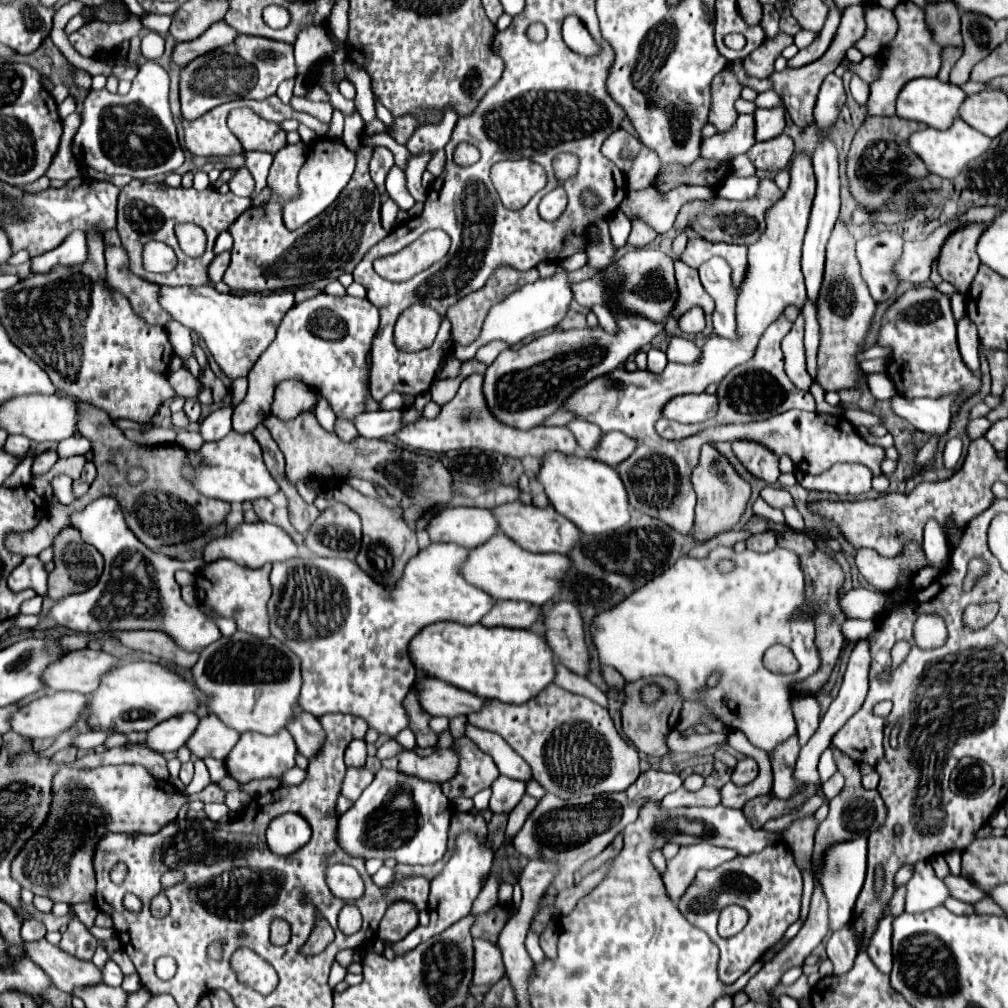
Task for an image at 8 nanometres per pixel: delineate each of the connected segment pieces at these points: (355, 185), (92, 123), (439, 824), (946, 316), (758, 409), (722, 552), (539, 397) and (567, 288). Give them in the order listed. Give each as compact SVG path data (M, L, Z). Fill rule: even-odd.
M355 112L353 116L345 116L345 134L343 142L355 152L357 166L353 178L343 188L335 204L317 216L303 228L291 232L285 228L282 218L282 206L287 200L299 195L297 172L305 162L307 148L305 144L287 144L275 154L273 166L269 170L267 186L273 190L270 201L264 205L253 206L245 210L231 226L231 236L235 238L231 264L223 276L223 282L231 290L247 290L247 292L273 292L283 288L297 288L301 284L309 284L321 278L337 278L341 274L351 274L353 268L363 260L371 246L381 242L387 232L381 226L381 200L377 186L369 176L369 158L371 150L359 142L357 132L363 130L363 120Z
M147 60L133 80L131 92L125 96L91 90L83 102L81 126L73 138L73 154L81 164L109 176L129 174L149 180L175 172L185 156L177 142L177 128L169 110L169 74L165 68L155 60Z
M381 768L375 774L375 780L365 788L361 798L339 816L339 844L351 856L369 858L395 858L401 864L435 864L443 858L447 850L447 828L453 808L451 802L441 792L441 784L419 780L417 776L405 776L403 772Z
M913 288L907 290L883 316L879 344L893 350L887 374L897 386L897 392L907 398L943 398L957 394L953 404L953 416L965 400L981 388L981 378L973 376L963 364L957 350L957 324L951 312L949 296L935 288Z
M781 314L779 320L775 320L775 324L771 324L765 330L759 340L757 352L755 356L737 366L733 372L729 372L721 384L719 384L719 390L717 390L717 398L719 398L719 412L715 418L703 422L703 424L679 424L679 422L671 422L667 418L661 418L657 424L655 424L655 430L659 436L663 436L665 440L683 440L687 436L693 436L701 430L705 430L707 426L711 424L719 424L719 422L751 422L751 420L765 420L769 416L775 416L775 414L781 414L781 412L787 412L791 408L799 408L799 410L809 410L809 412L815 412L817 406L815 406L815 400L809 392L803 392L799 390L789 378L787 374L783 372L783 351L781 349L781 341L787 332L791 332L793 328L793 322Z
M721 546L719 550L711 550L705 558L679 558L675 566L655 576L643 588L633 592L625 602L609 612L599 614L591 632L601 664L619 670L625 682L667 676L677 682L677 692L683 700L701 700L709 716L719 720L727 730L739 730L753 746L771 752L775 744L781 744L795 732L793 712L789 710L791 686L813 676L821 668L813 622L815 606L811 600L807 600L805 578L797 552L779 546L765 554L749 550L735 552L733 548ZM719 556L735 560L735 570L731 574L717 572L715 562ZM775 644L783 644L795 654L801 666L799 672L791 676L779 676L763 666L761 660L765 650ZM715 670L723 672L723 680L715 688L707 688L705 680Z
M619 316L617 326L617 336L609 336L601 328L557 330L531 340L523 348L503 350L487 368L483 380L489 410L501 422L519 430L541 426L549 416L561 410L565 400L583 388L583 384L615 370L663 330L663 324L639 316Z
M557 264L557 272L551 278L543 278L543 280L539 278L533 284L525 284L523 288L519 288L511 296L507 296L503 302L495 304L495 308L491 308L491 312L483 324L483 332L481 332L479 340L475 340L469 346L455 346L453 356L459 362L467 362L467 360L475 358L475 352L479 346L483 346L491 340L505 340L507 344L513 346L527 336L545 332L547 328L557 326L565 318L571 300L573 300L573 292L571 292L571 284L567 280L567 270L561 264Z

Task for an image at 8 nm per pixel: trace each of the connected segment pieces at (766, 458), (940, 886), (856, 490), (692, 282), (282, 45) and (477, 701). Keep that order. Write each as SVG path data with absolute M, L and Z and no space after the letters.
M733 442L733 452L739 458L739 462L759 480L767 482L767 484L775 484L779 478L779 462L777 456L773 452L769 452L767 448L753 444L753 442Z
M917 862L915 874L907 882L907 902L905 912L927 912L931 908L943 906L949 898L949 888L939 880L929 862Z
M835 464L831 470L817 476L807 476L803 472L795 474L805 490L833 492L839 496L863 496L871 492L873 474L863 464Z
M681 260L675 261L675 277L677 280L677 290L679 290L679 304L673 312L673 316L679 316L691 308L691 306L701 306L707 314L713 312L713 300L707 296L703 290L697 270L689 268Z
M241 34L233 44L207 52L181 70L183 118L195 120L205 112L209 112L211 108L239 98L265 100L267 96L273 96L277 92L283 80L295 76L297 76L297 66L293 58L293 44Z
M425 678L417 682L419 686L419 702L425 712L431 716L469 716L471 712L479 712L483 704L487 702L481 696L475 696L471 692L465 692L457 686L451 686L437 678Z

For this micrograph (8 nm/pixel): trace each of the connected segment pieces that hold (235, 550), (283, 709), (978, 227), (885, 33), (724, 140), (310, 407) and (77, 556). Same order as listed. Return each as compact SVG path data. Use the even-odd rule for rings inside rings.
M243 522L233 532L233 536L223 536L223 538L217 538L215 542L211 542L203 552L203 558L205 558L205 562L213 562L213 560L219 560L219 558L231 558L241 566L261 568L263 564L299 558L299 546L279 526L273 526L273 524L267 524L267 522L257 522L257 524Z
M235 632L203 648L199 662L193 666L193 680L209 696L209 708L221 722L237 732L261 734L277 734L295 720L303 684L299 656L295 652L273 636L261 640L245 632Z
M987 222L979 224L965 224L963 228L957 228L945 242L937 258L937 270L943 280L951 282L959 288L961 294L965 294L981 266L981 260L977 256L977 242L979 236L987 230Z
M879 4L865 6L865 20L867 20L867 32L855 44L855 48L859 48L863 56L875 56L875 52L879 54L881 48L895 36L897 20L891 10Z
M740 114L733 128L703 140L701 158L715 160L715 162L733 160L739 154L747 152L756 143L754 134L753 114Z
M283 380L275 390L271 414L279 416L279 420L293 420L301 412L315 412L315 404L317 394L311 386L299 380Z
M63 528L57 534L53 546L55 546L53 556L55 570L49 574L49 594L47 594L51 600L61 600L69 594L85 592L99 580L103 572L103 556L93 546L87 546L75 528Z

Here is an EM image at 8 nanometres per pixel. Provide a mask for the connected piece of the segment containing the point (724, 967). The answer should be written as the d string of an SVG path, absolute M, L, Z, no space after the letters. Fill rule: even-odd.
M777 844L749 858L737 856L729 860L725 866L719 866L715 870L701 870L693 880L691 888L687 888L683 898L677 902L677 906L693 926L705 930L711 942L719 946L721 950L719 980L725 984L733 984L775 942L779 942L783 932L799 918L801 894L803 894L801 870L797 868L789 846ZM727 904L745 906L745 910L749 912L749 922L743 928L743 934L737 934L733 938L721 938L717 934L717 916Z

